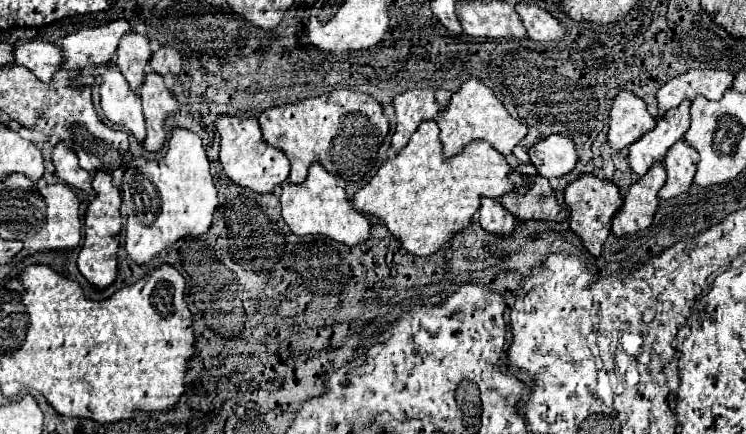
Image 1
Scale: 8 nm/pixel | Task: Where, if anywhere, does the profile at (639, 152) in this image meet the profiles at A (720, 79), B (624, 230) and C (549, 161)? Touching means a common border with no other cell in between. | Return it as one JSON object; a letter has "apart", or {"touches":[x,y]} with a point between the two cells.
{"A":{"touches":[673,108]},"B":{"touches":[646,172]},"C":"apart"}

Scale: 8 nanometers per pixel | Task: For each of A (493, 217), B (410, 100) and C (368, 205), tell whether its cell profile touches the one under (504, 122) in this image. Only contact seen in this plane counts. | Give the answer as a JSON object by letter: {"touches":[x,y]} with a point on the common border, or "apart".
{"A":"apart","B":{"touches":[445,108]},"C":{"touches":[465,147]}}

